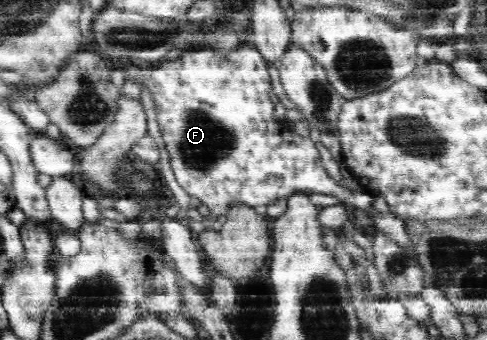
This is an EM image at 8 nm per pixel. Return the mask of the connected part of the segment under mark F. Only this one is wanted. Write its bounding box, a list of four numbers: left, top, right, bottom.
[126,45,415,254]

